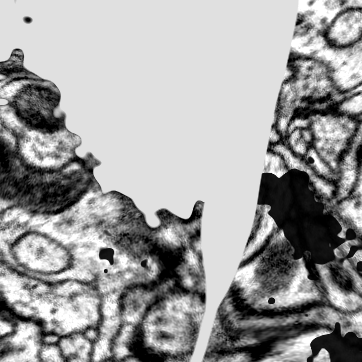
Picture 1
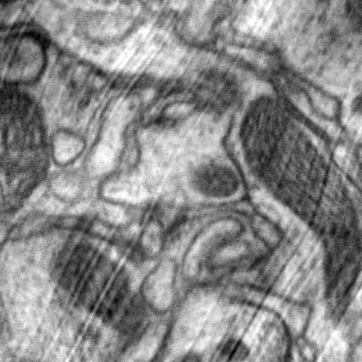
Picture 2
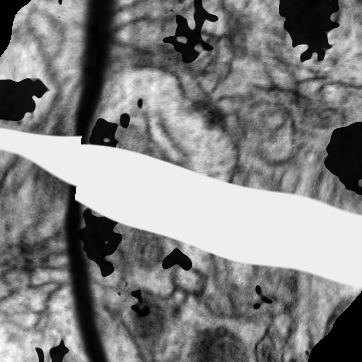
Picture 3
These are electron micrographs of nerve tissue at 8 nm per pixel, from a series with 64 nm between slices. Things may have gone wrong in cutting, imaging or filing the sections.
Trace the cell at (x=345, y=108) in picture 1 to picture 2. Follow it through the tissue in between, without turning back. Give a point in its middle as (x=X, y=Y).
(x=176, y=5)

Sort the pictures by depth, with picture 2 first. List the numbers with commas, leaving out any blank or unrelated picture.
2, 3, 1

